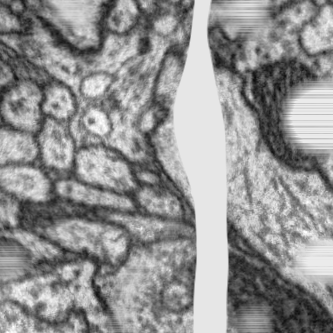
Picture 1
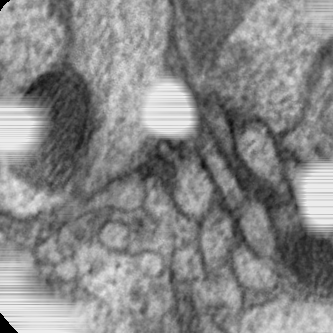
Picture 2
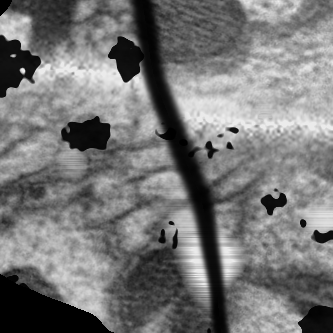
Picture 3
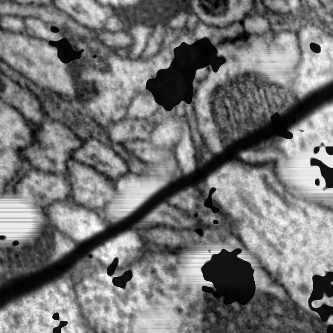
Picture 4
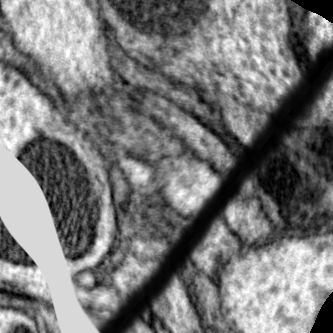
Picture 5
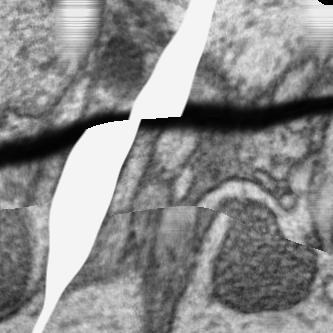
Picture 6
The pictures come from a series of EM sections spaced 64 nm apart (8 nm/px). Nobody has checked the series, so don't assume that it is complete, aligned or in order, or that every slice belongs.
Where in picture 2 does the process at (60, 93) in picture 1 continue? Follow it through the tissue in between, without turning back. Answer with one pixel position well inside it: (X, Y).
(187, 262)

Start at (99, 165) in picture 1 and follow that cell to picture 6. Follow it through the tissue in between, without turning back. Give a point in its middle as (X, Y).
(177, 142)

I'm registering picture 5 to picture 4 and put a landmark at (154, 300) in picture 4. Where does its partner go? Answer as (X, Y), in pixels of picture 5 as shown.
(243, 73)

